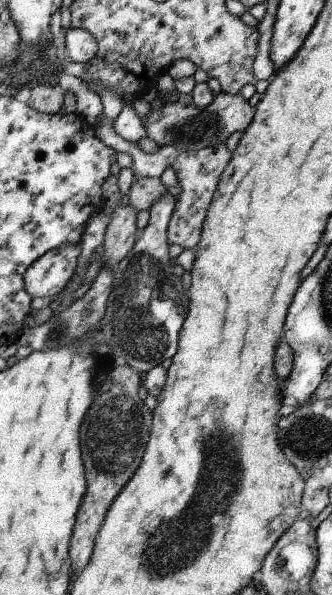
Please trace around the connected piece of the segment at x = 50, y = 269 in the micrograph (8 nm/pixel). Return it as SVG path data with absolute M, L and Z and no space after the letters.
M66 243L53 248L35 260L26 271L26 292L33 299L40 296L54 296L70 282L76 272L76 262L80 256L80 243Z

